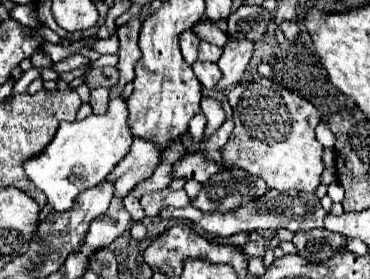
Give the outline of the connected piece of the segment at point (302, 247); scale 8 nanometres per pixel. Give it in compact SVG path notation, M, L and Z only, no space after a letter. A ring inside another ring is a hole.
M312 229L312 231L302 231L294 233L292 243L296 245L298 253L314 263L324 263L332 255L342 253L342 243L344 239L338 233L332 233L328 229Z

